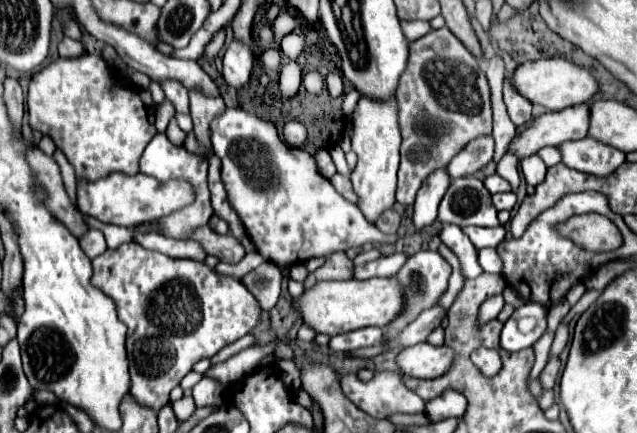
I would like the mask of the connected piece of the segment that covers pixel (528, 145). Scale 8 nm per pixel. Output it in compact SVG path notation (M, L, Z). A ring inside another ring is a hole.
M576 105L564 111L544 113L534 121L530 129L512 139L510 151L514 151L518 159L524 159L528 155L534 155L538 149L546 145L556 147L564 141L584 139L588 137L588 129L590 129L588 105Z

